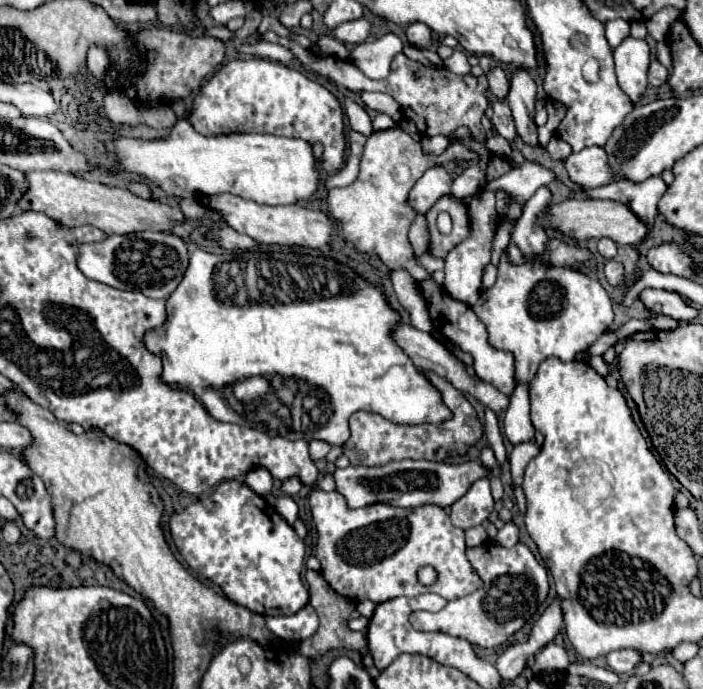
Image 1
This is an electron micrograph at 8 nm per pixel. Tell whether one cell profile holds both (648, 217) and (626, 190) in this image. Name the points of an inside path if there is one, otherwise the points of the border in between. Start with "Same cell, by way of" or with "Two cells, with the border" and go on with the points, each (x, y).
Same cell, by way of (649, 204)

